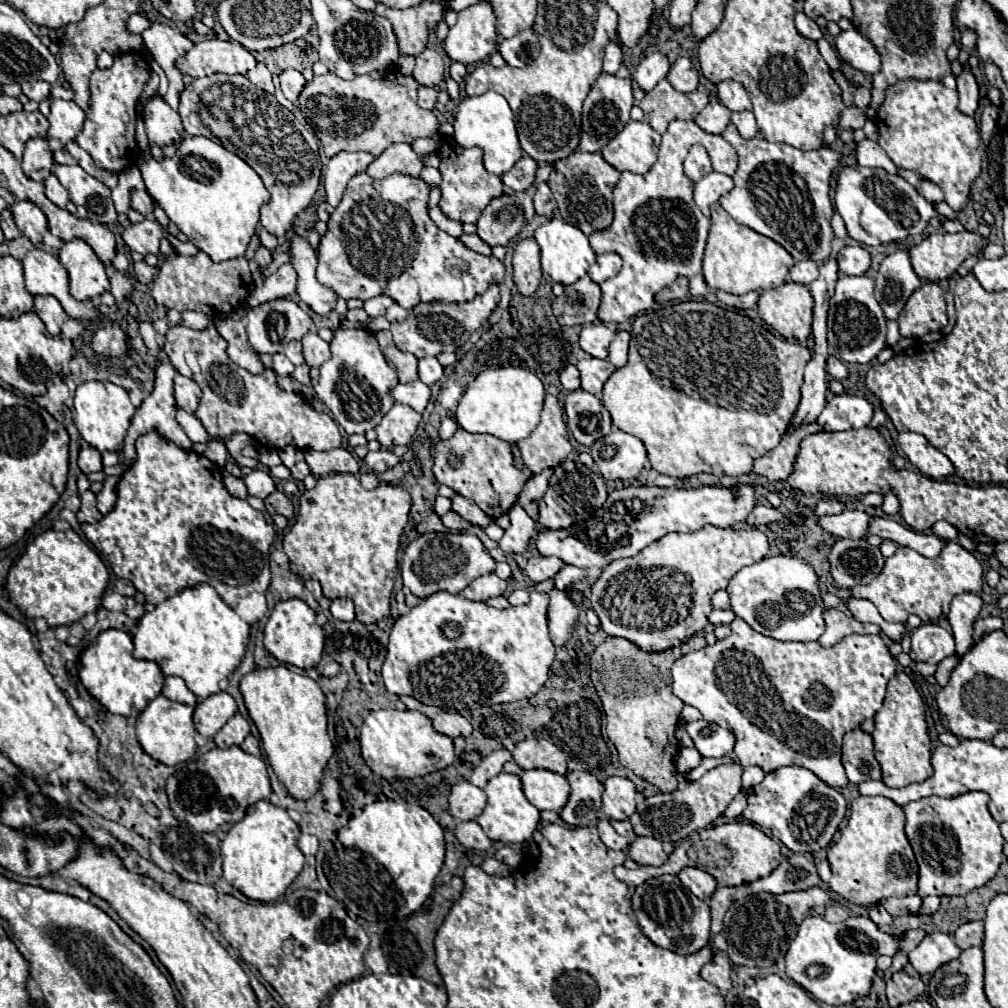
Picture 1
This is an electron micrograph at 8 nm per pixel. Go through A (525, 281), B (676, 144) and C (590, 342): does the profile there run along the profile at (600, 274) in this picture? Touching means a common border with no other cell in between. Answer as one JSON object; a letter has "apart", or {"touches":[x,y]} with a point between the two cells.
{"A":"apart","B":{"touches":[619,269]},"C":"apart"}

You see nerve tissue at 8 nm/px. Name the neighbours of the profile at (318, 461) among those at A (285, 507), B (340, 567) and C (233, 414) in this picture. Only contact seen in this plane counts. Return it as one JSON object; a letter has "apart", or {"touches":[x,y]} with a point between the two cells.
{"A":"apart","B":{"touches":[336,472]},"C":{"touches":[322,450]}}

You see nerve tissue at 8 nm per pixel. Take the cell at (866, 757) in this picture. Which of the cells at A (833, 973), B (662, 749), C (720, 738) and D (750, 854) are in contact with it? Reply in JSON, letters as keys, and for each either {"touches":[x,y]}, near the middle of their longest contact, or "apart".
{"A":"apart","B":"apart","C":"apart","D":"apart"}

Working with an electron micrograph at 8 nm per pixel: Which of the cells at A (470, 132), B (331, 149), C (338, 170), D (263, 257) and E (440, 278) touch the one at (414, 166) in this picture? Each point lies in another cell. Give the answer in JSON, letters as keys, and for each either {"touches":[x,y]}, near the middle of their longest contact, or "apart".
{"A":"apart","B":{"touches":[392,144]},"C":{"touches":[369,164]},"D":"apart","E":{"touches":[391,174]}}

